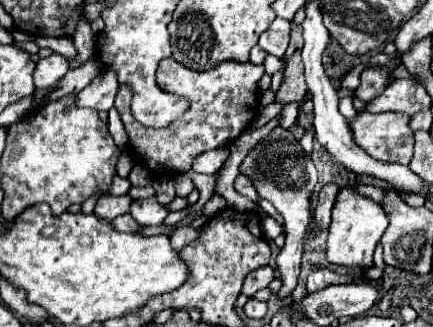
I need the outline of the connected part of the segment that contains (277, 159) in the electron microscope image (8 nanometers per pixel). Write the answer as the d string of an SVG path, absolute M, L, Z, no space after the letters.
M274 128L268 138L262 138L244 158L240 166L240 174L246 174L258 192L260 198L272 202L276 210L284 216L284 228L286 228L286 244L276 256L276 266L282 278L282 288L278 290L278 298L284 300L292 296L292 292L298 286L298 274L300 274L300 258L302 258L302 238L306 234L306 226L310 222L310 194L316 186L316 168L310 156L302 150L300 142L292 138L292 134L284 128Z

